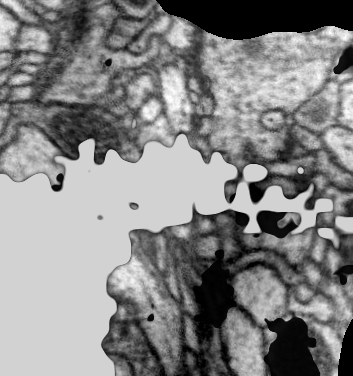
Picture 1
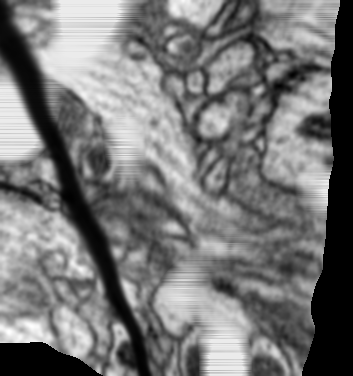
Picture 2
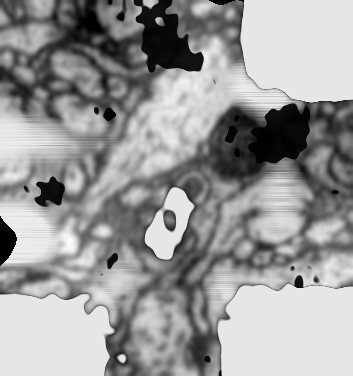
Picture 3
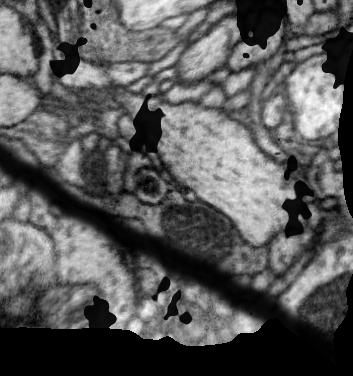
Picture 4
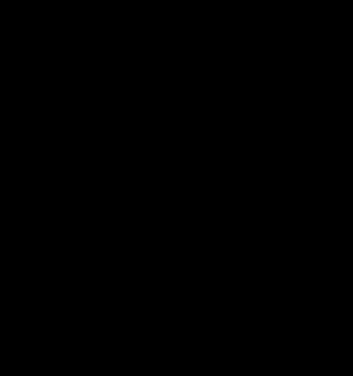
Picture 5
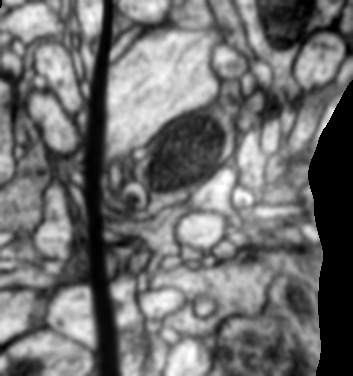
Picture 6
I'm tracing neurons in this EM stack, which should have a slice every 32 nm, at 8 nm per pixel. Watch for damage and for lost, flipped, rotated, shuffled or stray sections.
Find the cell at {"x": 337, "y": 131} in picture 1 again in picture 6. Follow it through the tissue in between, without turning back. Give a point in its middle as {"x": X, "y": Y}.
{"x": 187, "y": 358}

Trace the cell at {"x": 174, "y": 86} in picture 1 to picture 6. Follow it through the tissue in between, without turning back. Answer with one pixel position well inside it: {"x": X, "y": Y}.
{"x": 202, "y": 231}

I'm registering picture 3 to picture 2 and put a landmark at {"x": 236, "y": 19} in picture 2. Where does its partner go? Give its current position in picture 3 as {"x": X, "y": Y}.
{"x": 77, "y": 28}

